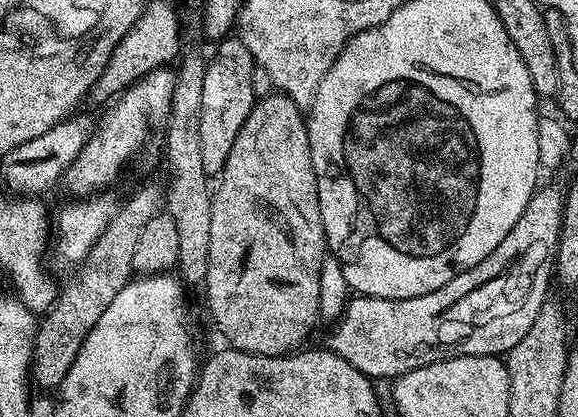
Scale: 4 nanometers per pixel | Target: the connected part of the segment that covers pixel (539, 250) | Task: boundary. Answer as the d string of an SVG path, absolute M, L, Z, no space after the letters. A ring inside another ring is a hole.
M535 195L530 198L528 207L524 207L524 215L520 215L520 219L516 219L516 227L512 227L512 231L508 231L508 235L504 235L504 243L500 243L500 247L496 247L496 251L492 251L492 255L488 255L480 263L476 263L476 267L472 267L468 271L464 271L460 275L456 275L456 279L448 279L448 283L444 283L444 287L436 287L436 291L428 291L428 295L420 295L412 299L380 299L379 297L364 297L361 295L351 296L346 302L346 312L342 314L337 322L338 330L334 333L334 338L328 341L329 348L333 349L336 355L340 355L344 359L348 359L348 363L352 363L352 367L356 367L365 377L371 379L379 379L378 377L390 377L389 379L397 379L404 376L408 371L416 371L420 367L428 367L432 363L440 363L447 361L453 357L497 357L509 353L512 347L516 347L516 343L520 343L520 339L524 339L524 335L528 335L528 327L532 327L532 322L536 319L536 315L540 311L540 307L548 300L546 293L550 289L550 281L552 285L552 262L555 260L558 252L558 236L562 230L562 201L556 199L553 201L550 197L541 197ZM494 259L500 265L510 265L510 267L526 267L526 277L528 277L528 287L532 285L532 289L526 289L526 313L512 313L506 315L506 319L502 321L502 325L494 325L492 321L492 329L482 329L482 331L472 331L466 337L462 337L462 331L436 331L440 327L438 315L452 305L456 299L460 299L464 293L468 293L472 287L476 287L478 283L490 279L496 273L496 265ZM494 335L500 337L500 341L494 341Z

